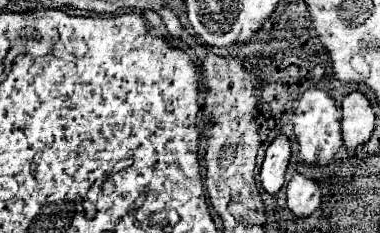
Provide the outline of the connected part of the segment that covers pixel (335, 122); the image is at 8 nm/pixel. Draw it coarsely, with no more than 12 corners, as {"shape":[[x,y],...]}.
{"shape":[[307,90],[293,114],[299,160],[327,166],[339,148],[335,100]]}

